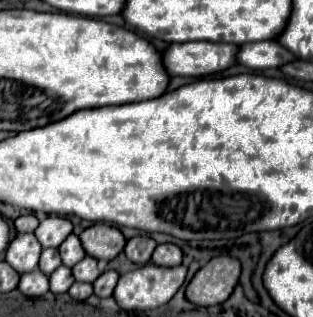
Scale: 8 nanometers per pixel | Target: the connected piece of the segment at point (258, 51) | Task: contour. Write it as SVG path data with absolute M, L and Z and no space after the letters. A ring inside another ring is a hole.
M256 41L256 43L248 43L248 45L240 45L238 53L236 53L236 61L250 69L280 67L292 59L294 59L294 55L288 53L284 47L280 47L274 41Z

